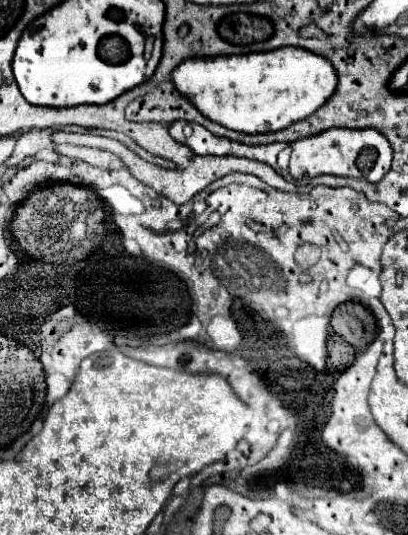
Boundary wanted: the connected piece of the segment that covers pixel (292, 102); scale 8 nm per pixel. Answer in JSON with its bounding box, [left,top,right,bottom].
[173,47,339,133]

